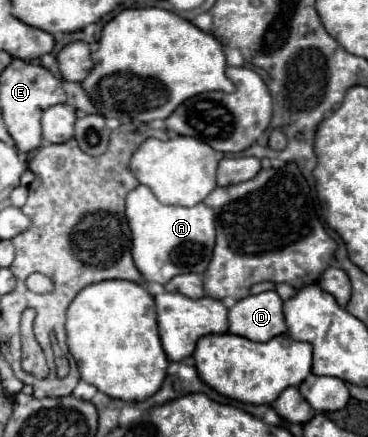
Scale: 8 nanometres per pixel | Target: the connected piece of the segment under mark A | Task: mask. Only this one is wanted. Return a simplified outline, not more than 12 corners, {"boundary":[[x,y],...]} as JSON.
{"boundary":[[126,195],[132,257],[146,281],[204,273],[214,211]]}

